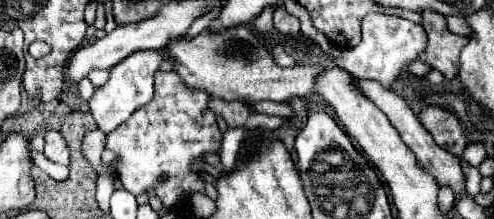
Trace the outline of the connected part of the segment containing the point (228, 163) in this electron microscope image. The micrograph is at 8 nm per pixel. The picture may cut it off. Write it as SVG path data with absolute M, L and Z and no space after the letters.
M228 128L223 135L222 144L221 144L221 154L220 160L223 164L223 169L217 174L217 172L211 169L209 173L214 176L221 176L227 174L235 166L237 154L241 146L241 141L244 138L246 129L243 128Z

